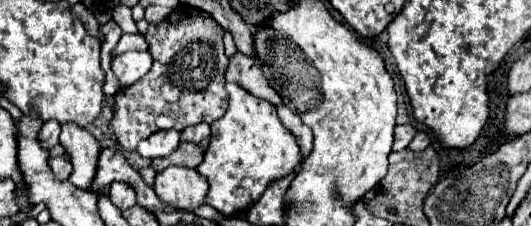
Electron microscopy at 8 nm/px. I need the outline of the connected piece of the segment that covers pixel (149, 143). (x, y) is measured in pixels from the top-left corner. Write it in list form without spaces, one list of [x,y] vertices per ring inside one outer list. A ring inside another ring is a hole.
[[[162,130],[156,134],[150,134],[146,140],[138,144],[138,154],[144,158],[164,158],[172,154],[180,144],[180,132],[176,130]]]

